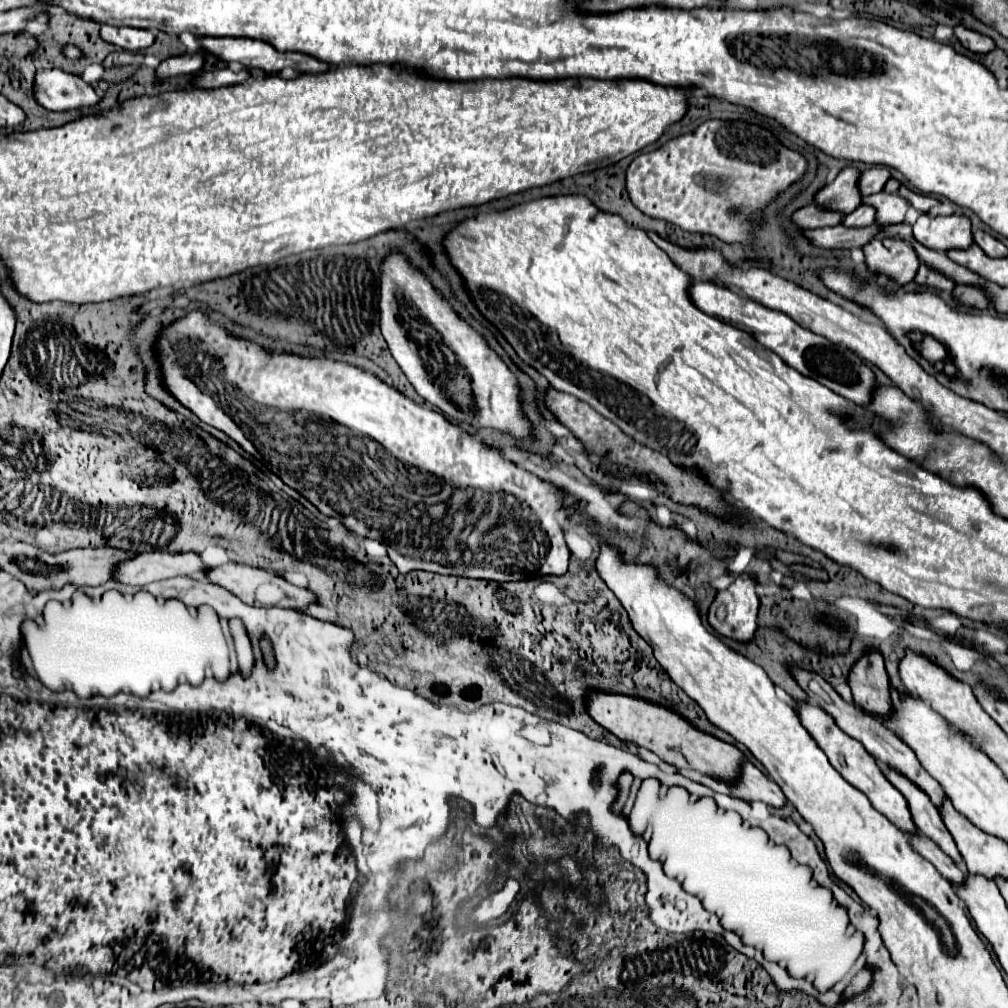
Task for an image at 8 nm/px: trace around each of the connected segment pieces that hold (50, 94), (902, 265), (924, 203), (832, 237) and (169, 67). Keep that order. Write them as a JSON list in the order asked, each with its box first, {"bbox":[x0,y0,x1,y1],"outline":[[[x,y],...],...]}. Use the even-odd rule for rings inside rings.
[{"bbox":[36,70,100,112],"outline":[[[42,70],[36,74],[36,100],[46,110],[64,112],[72,108],[94,108],[100,104],[96,90],[82,76],[62,70]]]},{"bbox":[862,238,920,286],"outline":[[[902,238],[870,240],[862,250],[868,270],[872,274],[888,276],[888,280],[896,286],[904,286],[914,280],[920,266],[916,252]]]},{"bbox":[898,186,938,212],"outline":[[[900,186],[898,194],[900,194],[902,198],[906,198],[908,204],[910,204],[912,208],[916,208],[918,212],[930,212],[934,206],[938,206],[938,200],[936,200],[936,198],[924,196],[924,194],[918,194],[918,192],[912,192],[912,190],[906,188],[906,186]]]},{"bbox":[804,226,878,250],"outline":[[[866,226],[866,228],[816,228],[816,230],[804,230],[804,236],[810,240],[810,244],[832,250],[832,248],[862,248],[874,234],[878,226]]]},{"bbox":[156,54,204,80],"outline":[[[182,54],[182,56],[172,56],[164,62],[158,64],[156,68],[156,78],[158,80],[166,80],[172,76],[180,76],[180,74],[192,74],[202,66],[204,58],[202,54]]]}]

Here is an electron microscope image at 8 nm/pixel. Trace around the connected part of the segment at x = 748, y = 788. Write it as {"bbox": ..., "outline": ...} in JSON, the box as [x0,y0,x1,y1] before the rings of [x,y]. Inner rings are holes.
{"bbox":[728,762,786,808],"outline":[[[748,762],[746,768],[742,768],[742,784],[734,784],[734,788],[728,786],[728,790],[738,798],[762,800],[776,808],[784,806],[784,802],[786,802],[780,786],[774,780],[770,780],[768,776],[764,776],[752,762]]]}

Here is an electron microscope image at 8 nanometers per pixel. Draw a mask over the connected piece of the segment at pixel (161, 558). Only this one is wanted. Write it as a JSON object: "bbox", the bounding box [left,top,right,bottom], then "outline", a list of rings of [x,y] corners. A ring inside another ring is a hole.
{"bbox":[116,552,206,584],"outline":[[[142,552],[136,558],[124,562],[116,570],[116,580],[124,584],[150,584],[154,580],[166,580],[174,576],[202,578],[206,564],[196,552]]]}

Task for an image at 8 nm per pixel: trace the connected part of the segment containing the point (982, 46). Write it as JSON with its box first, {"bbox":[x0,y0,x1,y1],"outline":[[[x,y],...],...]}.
{"bbox":[954,26,994,54],"outline":[[[954,26],[954,36],[962,42],[964,48],[968,48],[970,52],[976,52],[976,54],[986,54],[994,48],[992,38],[988,38],[984,34],[978,34],[974,30],[968,30],[964,26]]]}

